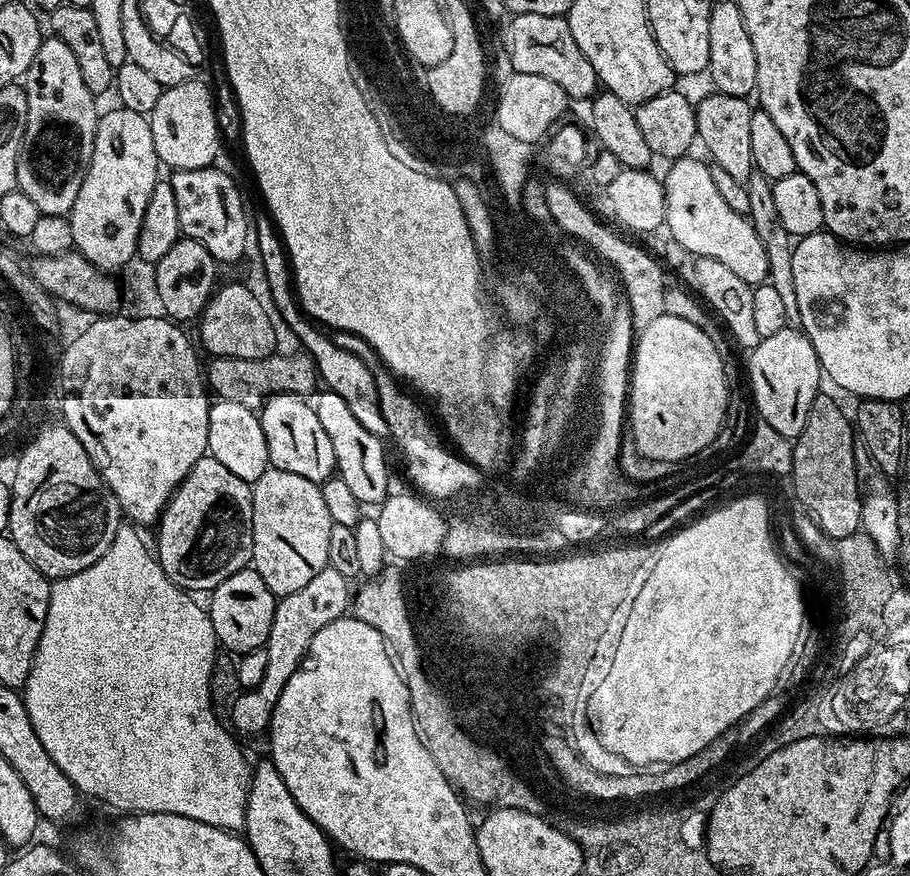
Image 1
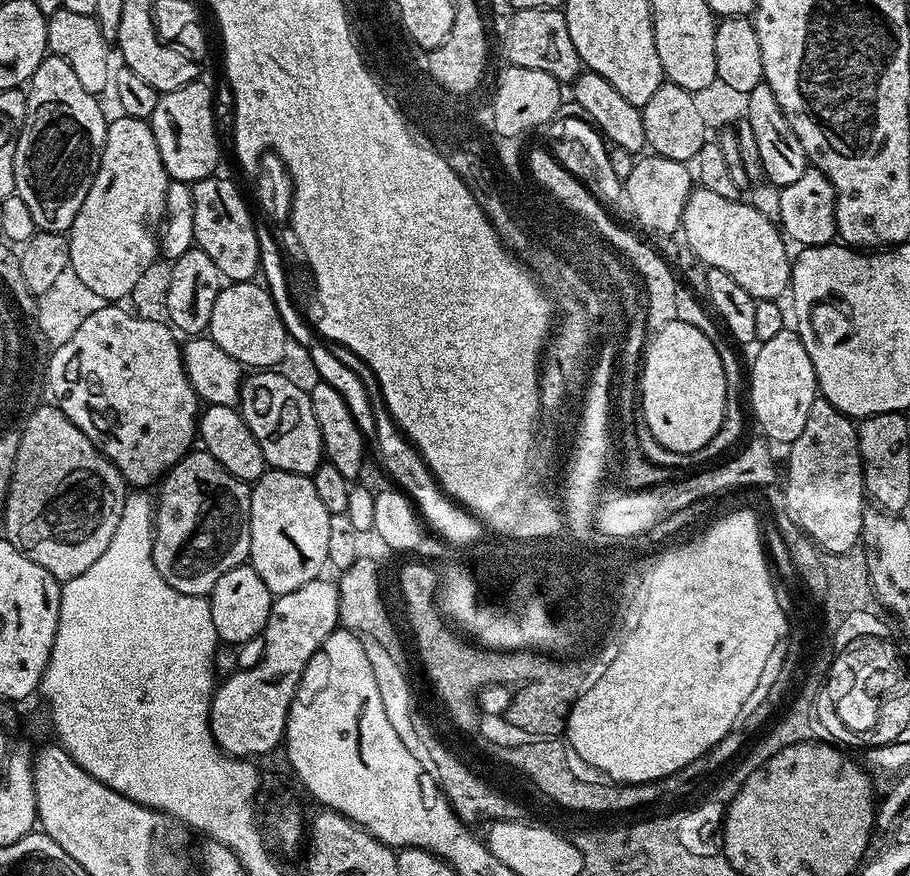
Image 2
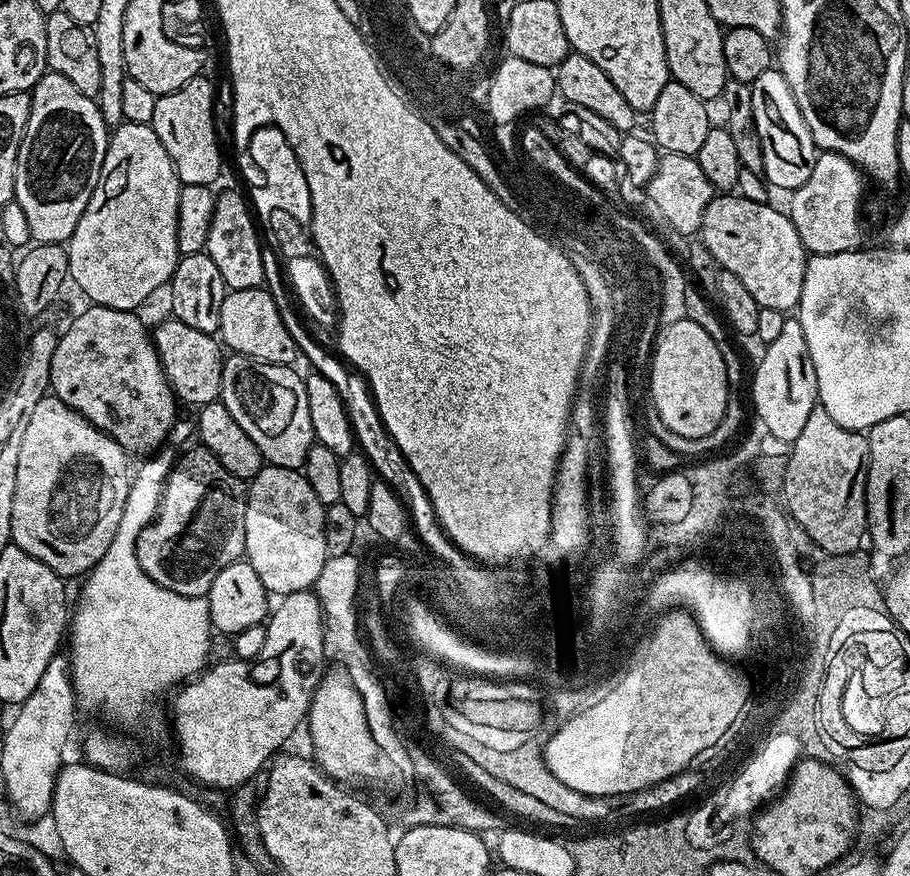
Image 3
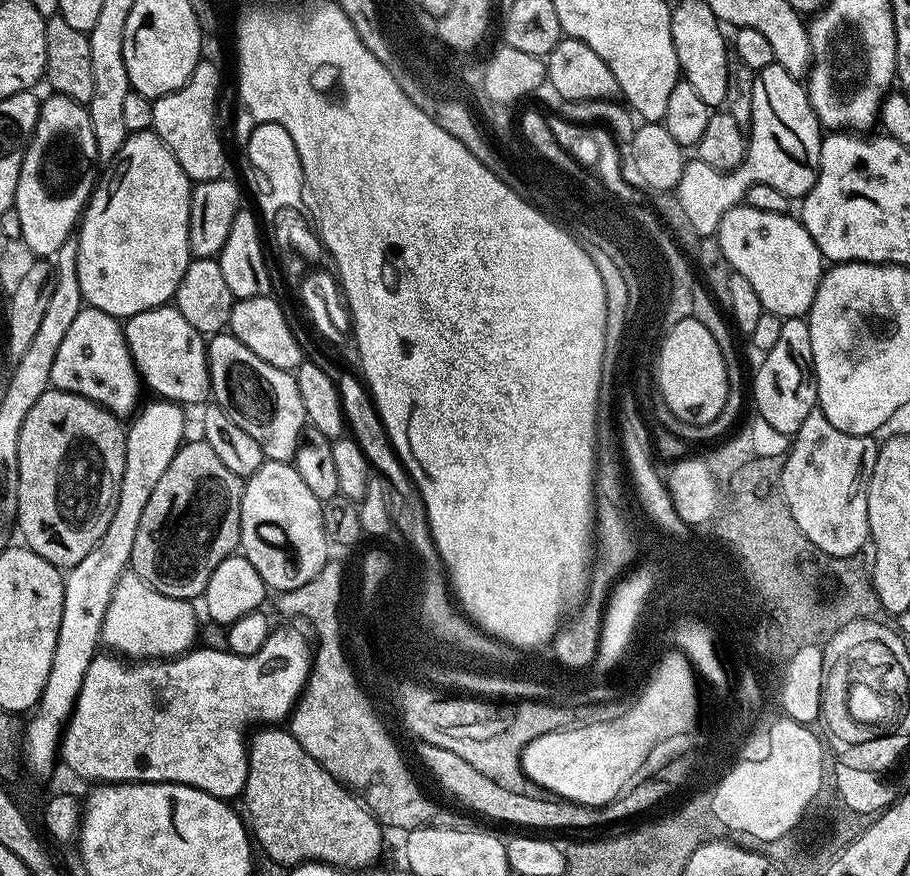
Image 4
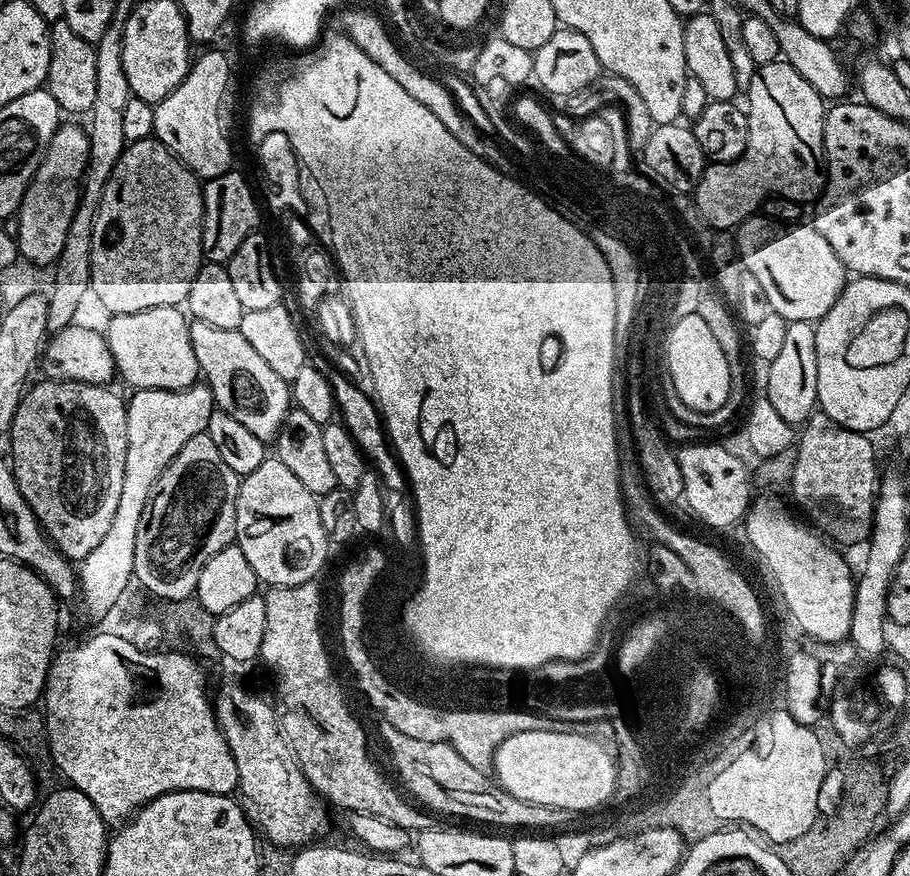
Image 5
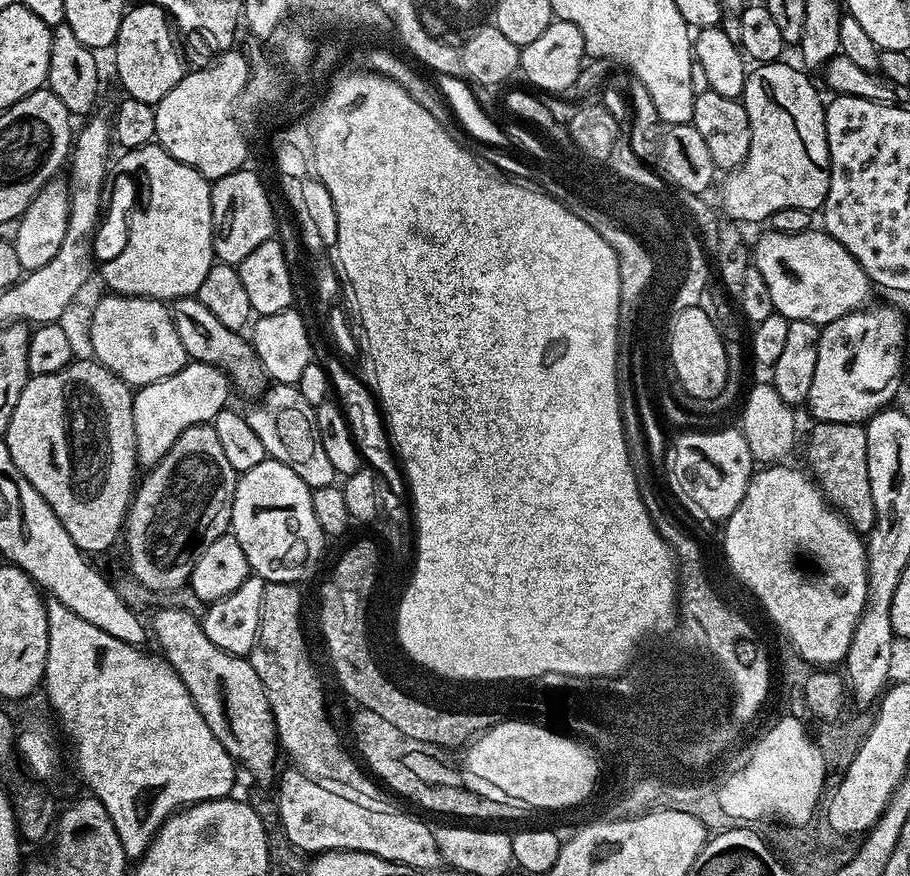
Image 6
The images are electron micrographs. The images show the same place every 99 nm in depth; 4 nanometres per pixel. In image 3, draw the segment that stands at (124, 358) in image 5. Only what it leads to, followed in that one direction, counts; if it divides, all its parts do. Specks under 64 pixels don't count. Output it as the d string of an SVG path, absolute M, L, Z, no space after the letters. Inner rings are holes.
M167 318L151 333L152 343L164 367L168 384L175 392L177 401L195 406L215 404L220 398L222 382L222 366L226 356L222 344L215 335L194 330L194 326L186 326L186 322L175 318Z

